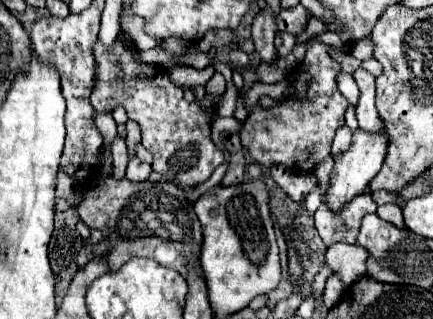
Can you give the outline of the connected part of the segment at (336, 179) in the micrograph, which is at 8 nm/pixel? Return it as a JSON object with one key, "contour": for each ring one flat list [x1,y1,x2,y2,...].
{"contour":[[364,130,354,132,352,134,352,148,334,158,334,170,330,174,330,188,326,192,328,210,340,212,354,196,362,194,368,188,370,180,380,172,384,156,386,156,386,132,380,132,376,136,370,136]]}

